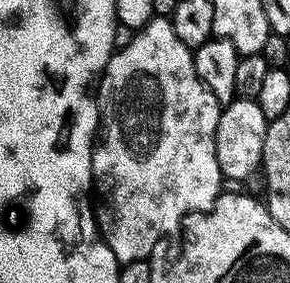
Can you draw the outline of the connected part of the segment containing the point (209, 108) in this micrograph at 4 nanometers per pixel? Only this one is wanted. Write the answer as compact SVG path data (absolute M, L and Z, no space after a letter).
M154 16L141 30L133 33L129 46L113 53L111 60L106 64L104 73L98 79L100 121L98 123L98 141L92 152L92 185L96 201L94 213L96 227L100 229L100 237L108 245L110 252L114 252L114 256L121 264L151 259L152 249L167 234L179 235L181 233L182 223L186 215L197 214L210 209L222 193L222 187L220 187L222 175L216 159L216 133L218 132L218 120L222 107L214 96L214 92L210 92L210 88L206 88L206 84L202 84L202 80L198 80L198 72L194 68L194 60L192 59L193 53L193 47L182 44L182 40L178 40L169 19Z

